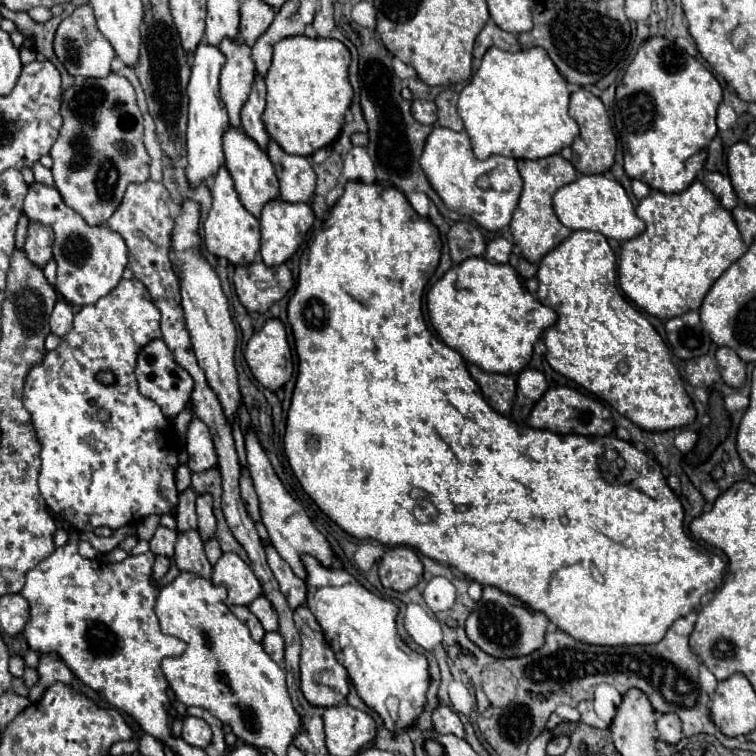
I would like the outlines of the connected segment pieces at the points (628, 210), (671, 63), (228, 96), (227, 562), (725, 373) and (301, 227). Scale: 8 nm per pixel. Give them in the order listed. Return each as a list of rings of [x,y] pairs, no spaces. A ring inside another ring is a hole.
[[[581,175],[573,183],[561,187],[553,197],[553,207],[559,221],[569,229],[599,231],[609,239],[627,241],[643,233],[645,223],[635,215],[635,207],[619,181],[607,175]]]
[[[665,37],[647,39],[627,67],[615,95],[615,104],[620,101],[621,103],[614,111],[614,127],[629,147],[625,155],[625,173],[631,179],[639,179],[651,189],[663,193],[681,193],[683,189],[687,189],[697,173],[703,169],[703,163],[707,159],[707,147],[717,133],[715,113],[721,97],[721,85],[711,75],[711,71],[705,69],[695,57],[687,55]]]
[[[225,37],[219,49],[227,57],[227,63],[221,71],[221,99],[225,101],[231,125],[239,127],[239,111],[247,101],[247,93],[251,91],[251,83],[255,79],[251,47],[241,39]]]
[[[223,553],[213,567],[213,581],[227,587],[229,597],[225,605],[249,605],[263,589],[251,567],[235,553]]]
[[[719,347],[715,353],[716,361],[721,367],[721,377],[729,387],[743,387],[745,383],[745,363],[731,347]]]
[[[281,199],[269,201],[259,217],[261,223],[261,257],[267,265],[281,265],[285,263],[303,241],[305,233],[315,221],[315,213],[309,203],[287,203]]]

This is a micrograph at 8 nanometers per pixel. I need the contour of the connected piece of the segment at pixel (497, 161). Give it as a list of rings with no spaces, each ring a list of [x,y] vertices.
[[[435,127],[425,141],[423,155],[419,159],[431,187],[443,199],[443,203],[465,217],[471,217],[487,231],[499,231],[511,223],[511,215],[521,195],[521,175],[513,157],[491,155],[479,161],[469,143],[465,131],[451,131],[447,127]]]

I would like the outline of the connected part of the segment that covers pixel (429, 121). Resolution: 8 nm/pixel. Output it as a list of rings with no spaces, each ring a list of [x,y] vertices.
[[[417,99],[417,101],[413,101],[411,111],[413,111],[413,117],[423,125],[435,125],[437,123],[437,107],[433,101]]]

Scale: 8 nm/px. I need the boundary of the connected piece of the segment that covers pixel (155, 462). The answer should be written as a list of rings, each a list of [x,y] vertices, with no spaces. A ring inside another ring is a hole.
[[[121,279],[119,285],[105,297],[101,297],[97,303],[93,305],[83,305],[81,311],[75,315],[75,323],[73,329],[61,339],[61,345],[55,351],[49,351],[43,359],[41,365],[35,365],[25,381],[25,395],[23,395],[23,405],[27,407],[27,411],[31,413],[33,425],[37,429],[37,439],[41,443],[41,473],[39,473],[39,489],[41,495],[47,501],[47,507],[51,511],[55,511],[57,515],[61,515],[73,529],[77,531],[93,531],[95,527],[111,527],[111,529],[119,529],[123,525],[135,525],[139,521],[143,521],[149,515],[171,515],[173,509],[179,503],[179,491],[175,487],[175,469],[179,467],[179,459],[177,459],[177,437],[175,437],[175,429],[171,425],[171,421],[161,413],[159,405],[147,397],[143,397],[139,393],[137,387],[137,377],[135,377],[135,365],[137,365],[137,355],[139,351],[153,339],[161,337],[161,329],[159,329],[159,309],[155,307],[155,303],[151,301],[145,285],[139,279]],[[101,371],[111,371],[115,375],[115,383],[113,385],[105,385],[101,381],[97,381],[97,373]]]

